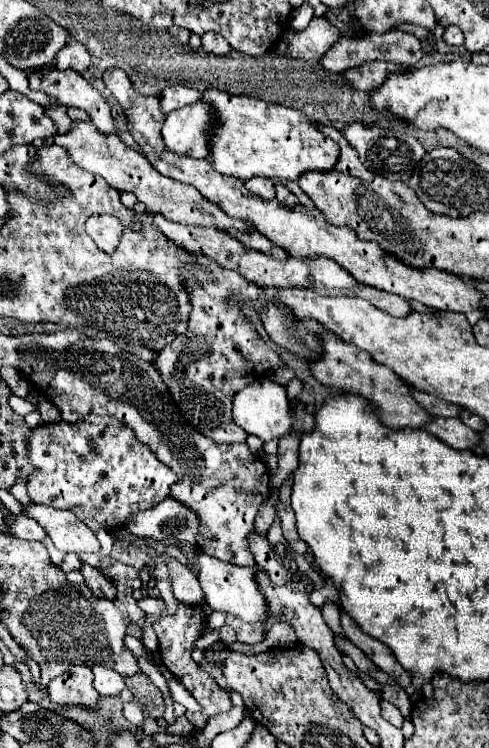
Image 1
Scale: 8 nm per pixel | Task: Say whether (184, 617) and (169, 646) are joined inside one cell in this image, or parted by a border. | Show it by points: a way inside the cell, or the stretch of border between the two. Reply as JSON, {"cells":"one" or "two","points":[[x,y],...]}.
{"cells":"one","points":[[171,632]]}

